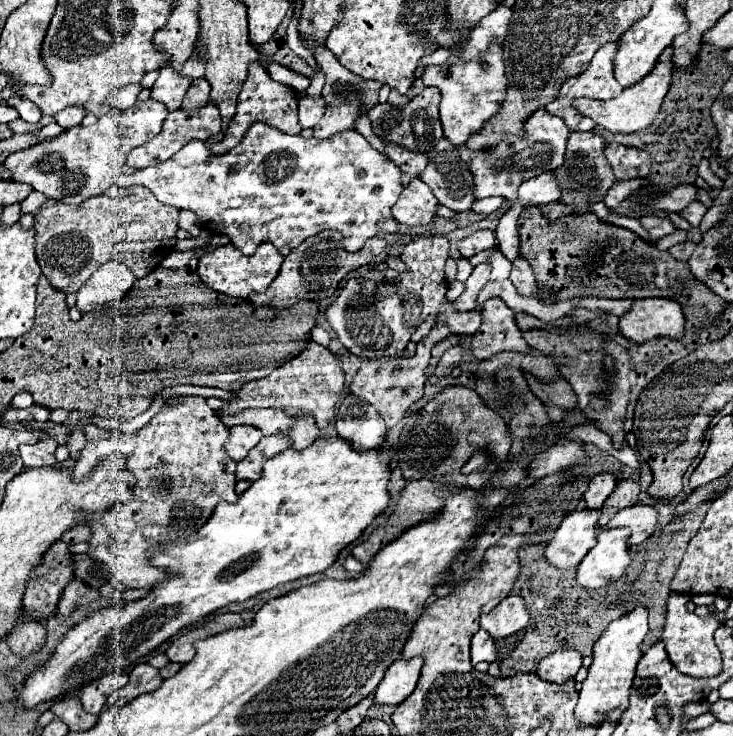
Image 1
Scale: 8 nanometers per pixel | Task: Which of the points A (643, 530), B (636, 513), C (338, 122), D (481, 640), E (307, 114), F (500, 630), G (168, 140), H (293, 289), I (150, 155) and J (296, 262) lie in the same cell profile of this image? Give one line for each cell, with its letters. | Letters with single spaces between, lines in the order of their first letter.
A B
C
D
E
F
G I
H J

